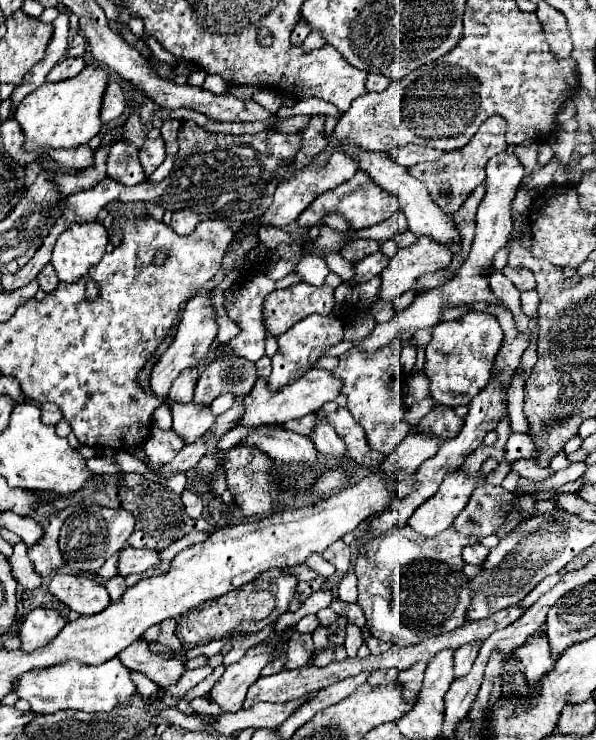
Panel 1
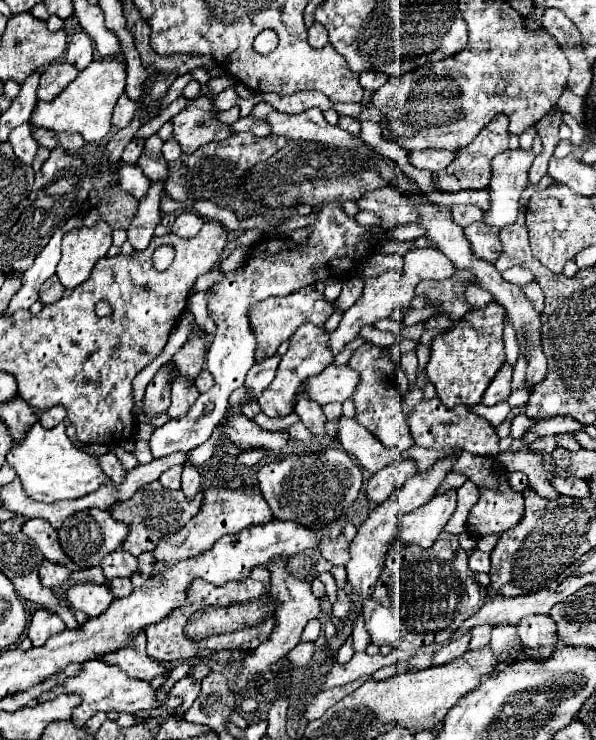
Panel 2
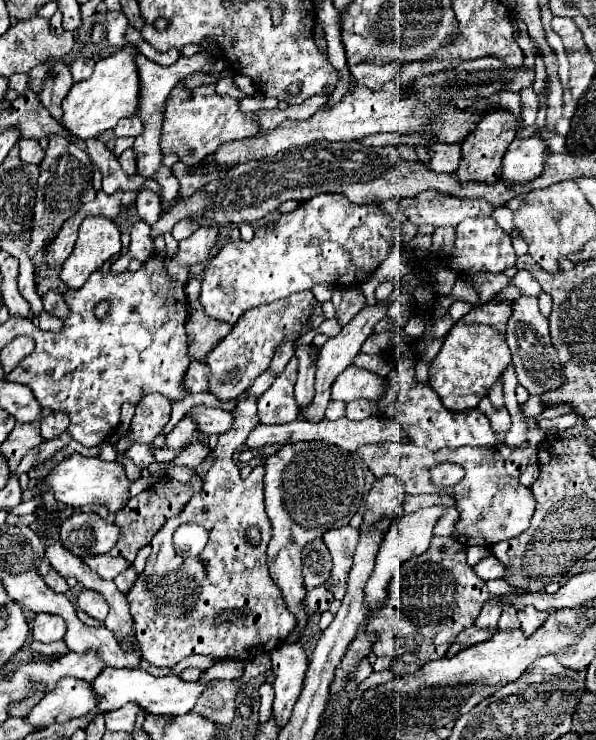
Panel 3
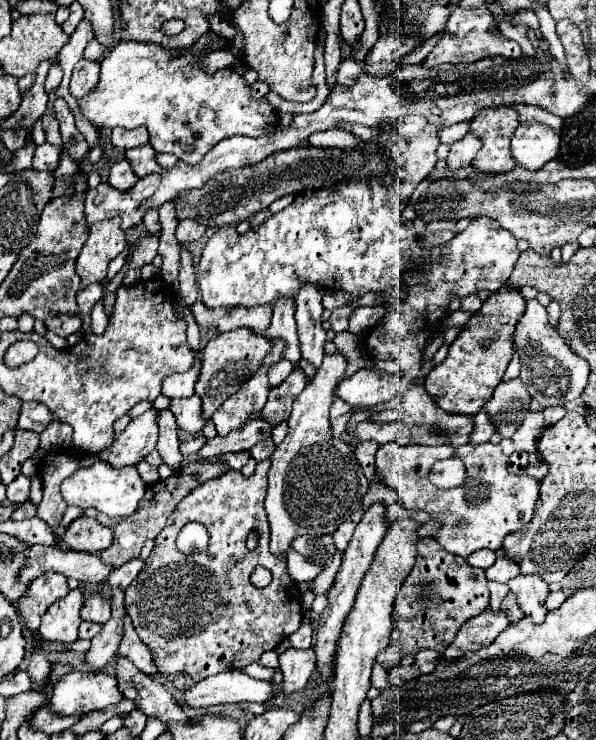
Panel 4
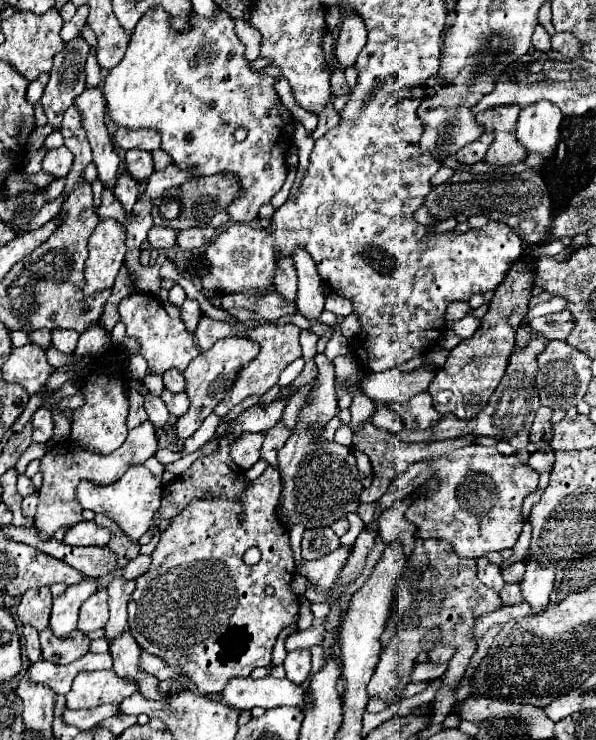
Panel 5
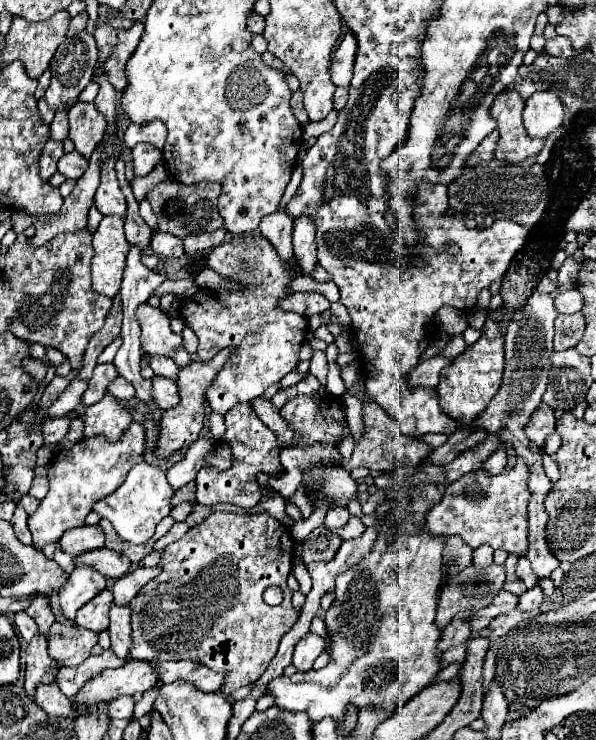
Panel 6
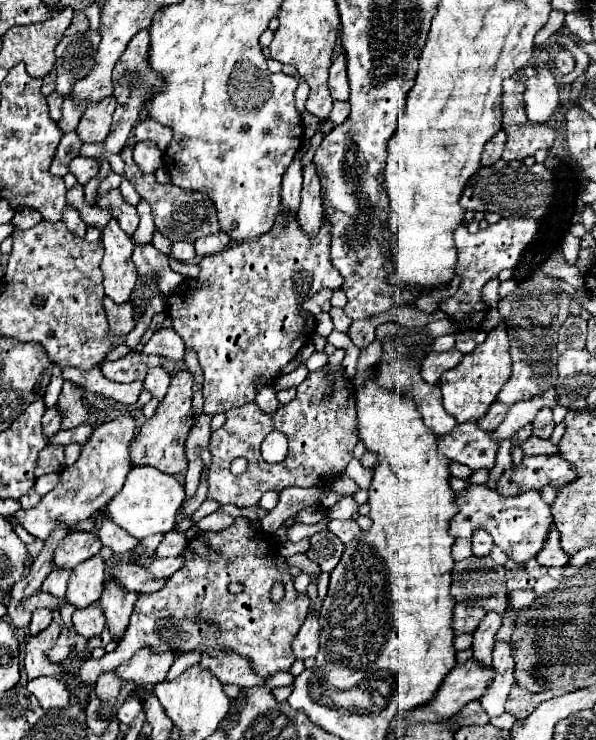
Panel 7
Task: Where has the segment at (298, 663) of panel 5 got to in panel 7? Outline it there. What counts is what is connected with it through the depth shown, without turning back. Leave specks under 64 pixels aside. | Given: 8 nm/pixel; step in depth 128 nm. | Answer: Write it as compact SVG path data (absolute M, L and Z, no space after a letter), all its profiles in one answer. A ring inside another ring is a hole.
M308 616L306 622L302 624L300 632L296 634L294 642L292 642L292 650L294 650L296 658L306 660L306 658L314 658L316 656L318 646L320 646L320 642L318 642L320 634L318 634L318 630L320 630L320 626L318 626L316 616L314 618Z

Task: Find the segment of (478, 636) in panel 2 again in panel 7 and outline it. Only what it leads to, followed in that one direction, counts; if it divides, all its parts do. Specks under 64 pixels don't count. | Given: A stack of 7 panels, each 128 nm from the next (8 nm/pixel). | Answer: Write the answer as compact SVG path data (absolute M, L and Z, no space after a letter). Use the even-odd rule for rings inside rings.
M476 534L476 536L472 536L472 552L476 556L488 556L492 546L494 546L494 542L492 542L492 538L488 534Z

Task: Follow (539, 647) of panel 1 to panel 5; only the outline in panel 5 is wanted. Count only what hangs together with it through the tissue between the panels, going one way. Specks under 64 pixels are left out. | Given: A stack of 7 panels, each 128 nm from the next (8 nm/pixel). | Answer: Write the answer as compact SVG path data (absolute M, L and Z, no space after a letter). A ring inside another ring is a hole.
M526 560L526 572L524 580L520 582L520 588L522 598L530 604L534 616L540 616L548 608L552 584L554 584L552 568L540 568L534 560Z

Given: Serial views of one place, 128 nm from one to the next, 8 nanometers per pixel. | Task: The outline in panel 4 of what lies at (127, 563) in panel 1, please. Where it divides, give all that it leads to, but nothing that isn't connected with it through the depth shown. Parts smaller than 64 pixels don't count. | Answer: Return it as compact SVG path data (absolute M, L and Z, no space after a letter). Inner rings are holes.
M34 544L26 550L26 566L20 574L22 582L32 582L40 574L54 570L80 582L104 582L112 574L112 566L104 564L98 554L76 552L60 546Z

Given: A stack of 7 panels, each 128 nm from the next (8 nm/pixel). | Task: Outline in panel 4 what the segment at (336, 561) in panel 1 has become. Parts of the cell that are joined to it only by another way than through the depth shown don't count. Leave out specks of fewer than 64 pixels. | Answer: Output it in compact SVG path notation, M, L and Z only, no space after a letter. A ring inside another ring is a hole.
M342 522L342 524L338 526L338 530L334 532L334 546L336 546L336 550L338 550L340 554L348 548L354 528L356 528L354 522Z

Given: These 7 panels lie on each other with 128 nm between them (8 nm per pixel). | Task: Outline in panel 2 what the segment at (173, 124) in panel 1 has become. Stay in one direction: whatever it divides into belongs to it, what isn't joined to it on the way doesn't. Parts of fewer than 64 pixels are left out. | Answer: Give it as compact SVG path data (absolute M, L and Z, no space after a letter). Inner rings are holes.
M172 136L172 138L168 138L168 140L164 142L164 158L166 158L168 162L172 162L172 160L176 160L180 154L182 154L180 144L176 144L174 136Z

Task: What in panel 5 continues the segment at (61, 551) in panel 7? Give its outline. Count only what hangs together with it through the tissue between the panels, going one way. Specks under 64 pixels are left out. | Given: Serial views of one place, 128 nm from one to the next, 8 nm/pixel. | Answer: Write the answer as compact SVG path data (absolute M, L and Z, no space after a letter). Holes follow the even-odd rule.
M82 520L68 528L64 536L64 544L68 546L106 546L110 540L110 530L98 526L94 520Z

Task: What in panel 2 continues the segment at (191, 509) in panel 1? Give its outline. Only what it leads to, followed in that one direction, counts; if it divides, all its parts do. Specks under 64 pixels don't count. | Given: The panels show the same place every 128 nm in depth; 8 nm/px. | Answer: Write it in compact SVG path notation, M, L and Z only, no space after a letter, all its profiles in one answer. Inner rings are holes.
M184 466L184 472L182 472L182 492L188 500L192 500L198 490L202 486L202 478L198 474L198 470L194 466Z

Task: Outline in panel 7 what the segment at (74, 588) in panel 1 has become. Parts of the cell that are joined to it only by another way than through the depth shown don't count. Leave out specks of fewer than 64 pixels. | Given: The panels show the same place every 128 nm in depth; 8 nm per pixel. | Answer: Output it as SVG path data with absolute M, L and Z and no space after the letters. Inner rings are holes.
M100 602L96 604L90 604L88 608L84 610L76 610L72 614L72 622L76 626L76 630L84 636L84 638L92 638L96 634L100 634L106 626L106 620L104 620L104 610L100 608Z

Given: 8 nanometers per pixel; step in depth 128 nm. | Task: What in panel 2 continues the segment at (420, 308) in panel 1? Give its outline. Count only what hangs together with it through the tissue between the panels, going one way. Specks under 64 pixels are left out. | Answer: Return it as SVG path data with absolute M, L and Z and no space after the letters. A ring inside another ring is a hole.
M506 150L492 160L492 180L488 186L490 208L484 212L484 224L502 230L516 222L518 200L526 188L528 168L534 160L532 152ZM508 316L504 318L506 320L506 326L504 326L504 344L506 344L506 360L514 366L516 364L516 358L518 358L518 340L516 340L516 332L514 328L508 324Z

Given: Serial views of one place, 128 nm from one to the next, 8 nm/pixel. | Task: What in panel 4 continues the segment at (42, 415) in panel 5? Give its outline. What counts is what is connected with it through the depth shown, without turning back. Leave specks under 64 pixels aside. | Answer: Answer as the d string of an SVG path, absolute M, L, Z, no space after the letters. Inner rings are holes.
M20 402L20 414L18 414L18 428L20 430L32 430L40 434L50 422L52 422L52 412L44 408L40 402Z

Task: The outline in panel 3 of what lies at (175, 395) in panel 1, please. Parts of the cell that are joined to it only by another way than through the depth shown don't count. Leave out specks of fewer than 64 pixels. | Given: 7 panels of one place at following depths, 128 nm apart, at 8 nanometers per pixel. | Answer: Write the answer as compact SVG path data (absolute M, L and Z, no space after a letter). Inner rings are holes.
M192 302L188 306L186 334L188 334L188 358L204 360L208 352L232 330L232 326L212 320L206 316L200 302Z

